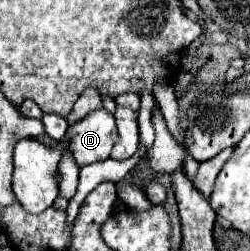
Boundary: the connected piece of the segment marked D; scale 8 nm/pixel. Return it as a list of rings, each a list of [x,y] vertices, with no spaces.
[[[95,110],[69,128],[69,152],[79,166],[107,160],[117,142],[115,118],[105,110]]]

